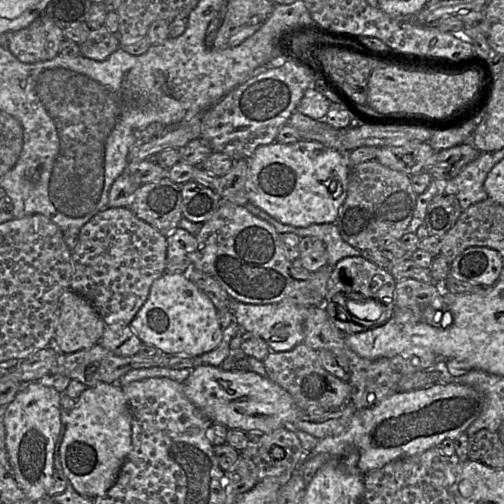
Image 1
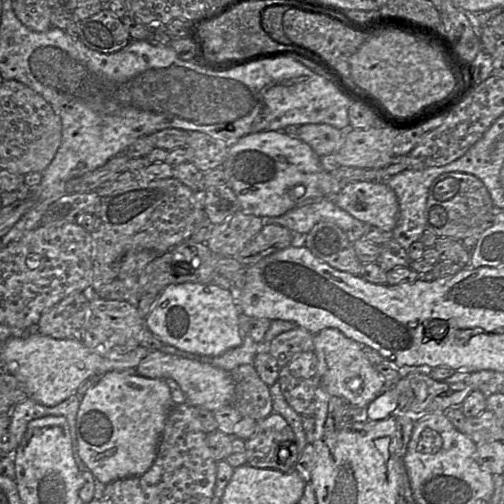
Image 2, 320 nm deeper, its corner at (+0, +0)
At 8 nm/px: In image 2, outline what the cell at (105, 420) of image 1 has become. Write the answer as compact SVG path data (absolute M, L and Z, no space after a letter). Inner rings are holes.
M124 371L103 374L81 397L76 417L78 454L95 479L109 484L146 473L155 461L165 422L173 406L171 389L164 379L147 378Z

